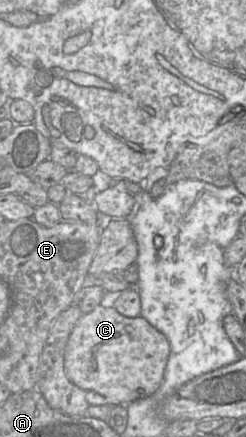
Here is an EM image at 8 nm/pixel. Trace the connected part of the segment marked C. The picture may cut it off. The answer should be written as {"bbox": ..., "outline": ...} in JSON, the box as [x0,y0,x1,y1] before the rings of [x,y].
{"bbox":[64,305,170,405],"outline":[[[98,305],[84,314],[76,323],[64,353],[64,369],[68,379],[86,393],[90,405],[128,405],[154,394],[161,386],[170,355],[167,337],[154,328],[145,318],[129,318],[114,307]]]}

